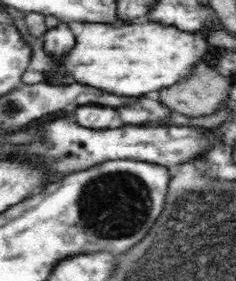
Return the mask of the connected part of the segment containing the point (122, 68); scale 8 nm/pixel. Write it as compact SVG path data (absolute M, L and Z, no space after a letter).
M73 23L72 30L76 36L76 45L68 53L68 59L62 59L60 63L54 63L44 51L43 35L33 39L31 59L22 79L24 86L46 82L48 71L62 69L68 73L68 79L104 89L108 93L136 98L144 93L155 95L161 89L176 86L190 77L194 65L202 63L208 53L207 33L186 33L162 23L126 23L124 27L106 23Z

